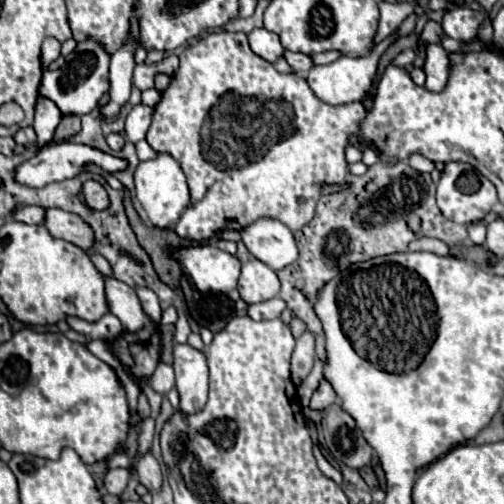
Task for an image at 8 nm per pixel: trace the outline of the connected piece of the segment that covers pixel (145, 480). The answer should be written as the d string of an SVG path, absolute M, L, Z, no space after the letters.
M147 453L139 459L137 479L141 485L147 487L147 491L161 491L161 485L163 485L161 465L157 463L157 459L151 453Z

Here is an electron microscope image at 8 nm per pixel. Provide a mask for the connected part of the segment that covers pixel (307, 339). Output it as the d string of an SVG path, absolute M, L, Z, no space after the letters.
M307 331L297 339L297 347L291 359L291 377L297 387L309 375L309 371L313 369L313 363L315 363L315 339L313 339L313 333Z

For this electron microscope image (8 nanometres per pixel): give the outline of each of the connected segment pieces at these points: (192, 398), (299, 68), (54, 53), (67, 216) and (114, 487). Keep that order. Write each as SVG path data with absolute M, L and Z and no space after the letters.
M175 345L173 367L177 391L181 397L181 413L199 413L207 401L207 363L205 353L191 345Z
M285 51L285 59L287 59L287 63L295 69L295 73L301 73L301 75L305 75L305 73L309 73L309 69L313 69L313 59L309 57L309 55L305 55L305 53L293 53L293 51Z
M51 37L45 38L41 46L41 65L47 67L51 61L55 61L61 53L61 43Z
M47 209L45 227L53 237L65 239L85 251L95 247L93 229L85 225L85 221L81 221L81 217L77 217L75 213L65 213L63 209Z
M109 469L109 473L103 479L103 491L109 495L121 495L131 479L129 469Z

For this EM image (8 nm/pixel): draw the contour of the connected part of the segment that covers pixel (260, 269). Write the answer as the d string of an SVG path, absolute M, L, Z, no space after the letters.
M251 259L241 269L237 289L245 303L261 303L279 295L279 279L269 265L259 259Z

